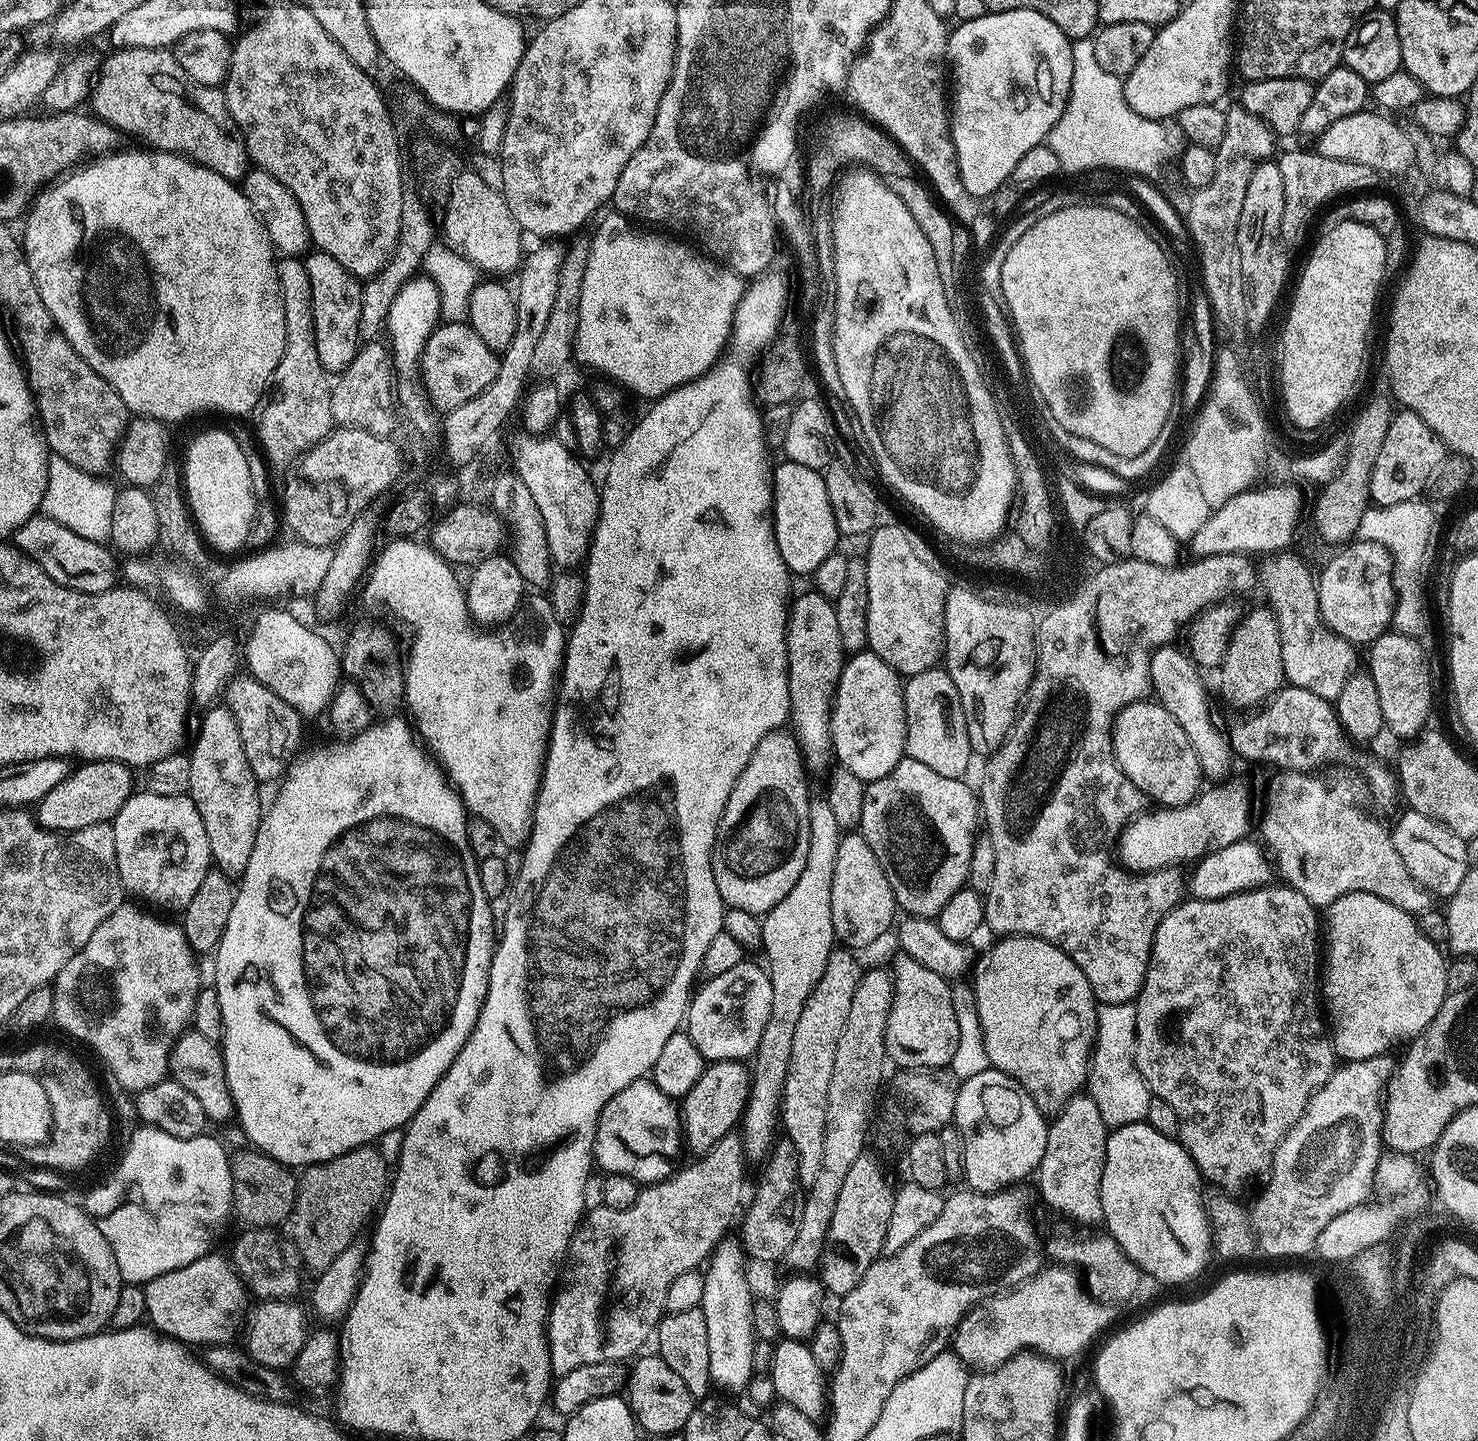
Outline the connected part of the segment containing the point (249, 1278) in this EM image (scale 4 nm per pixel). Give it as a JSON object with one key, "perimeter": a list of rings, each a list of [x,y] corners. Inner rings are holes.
{"perimeter":[[[276,1228],[243,1229],[245,1232],[232,1244],[230,1263],[240,1283],[257,1301],[285,1300],[291,1301],[300,1292],[300,1268],[302,1261],[293,1245],[279,1236]]]}

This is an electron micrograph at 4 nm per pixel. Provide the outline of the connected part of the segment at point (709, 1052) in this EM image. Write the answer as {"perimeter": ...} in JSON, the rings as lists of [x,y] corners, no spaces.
{"perimeter":[[[743,962],[738,966],[734,966],[732,970],[705,980],[704,985],[701,983],[695,989],[688,1006],[688,1015],[686,1017],[688,1037],[692,1039],[694,1046],[698,1046],[698,1050],[704,1055],[705,1061],[708,1062],[718,1060],[744,1062],[755,1057],[757,1050],[760,1049],[766,1026],[772,1022],[773,1000],[771,998],[771,978],[769,973],[763,967],[760,969],[756,964]]]}

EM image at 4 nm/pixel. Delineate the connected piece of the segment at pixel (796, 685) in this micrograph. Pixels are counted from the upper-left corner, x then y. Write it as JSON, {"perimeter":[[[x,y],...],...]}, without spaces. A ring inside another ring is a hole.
{"perimeter":[[[809,590],[793,599],[788,613],[788,685],[794,735],[809,761],[829,755],[832,746],[832,699],[844,669],[846,653],[838,635],[836,605],[818,591]]]}

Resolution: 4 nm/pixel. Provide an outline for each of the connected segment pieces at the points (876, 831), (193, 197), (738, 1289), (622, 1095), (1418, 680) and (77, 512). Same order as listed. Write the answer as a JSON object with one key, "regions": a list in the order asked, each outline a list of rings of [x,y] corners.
{"regions":[[[[905,758],[890,770],[890,774],[871,781],[864,789],[862,822],[858,832],[877,855],[893,888],[897,905],[907,915],[939,917],[942,906],[946,906],[946,902],[968,884],[970,854],[978,835],[978,796],[964,783],[963,779],[942,778],[935,770],[930,770],[930,766]]],[[[120,151],[93,159],[41,188],[23,217],[24,257],[34,274],[38,294],[42,294],[42,302],[46,302],[46,310],[50,310],[58,330],[66,342],[74,346],[86,366],[114,386],[118,398],[126,402],[133,417],[148,416],[152,420],[169,422],[184,420],[195,412],[225,412],[228,416],[236,416],[232,418],[244,418],[247,412],[255,413],[269,391],[274,370],[278,370],[278,362],[282,362],[282,354],[286,350],[286,314],[276,273],[278,256],[264,223],[257,218],[243,191],[233,181],[222,178],[222,174],[214,174],[214,170],[173,152]]],[[[717,1251],[707,1265],[699,1308],[702,1314],[706,1314],[706,1335],[710,1338],[710,1378],[713,1385],[724,1392],[744,1394],[754,1375],[754,1346],[757,1340],[752,1321],[754,1294],[748,1285],[748,1276],[740,1265],[741,1253],[724,1251]]],[[[645,1078],[626,1086],[626,1090],[618,1090],[618,1094],[606,1102],[598,1118],[592,1155],[595,1167],[601,1173],[626,1174],[647,1186],[672,1175],[672,1159],[679,1154],[680,1148],[682,1152],[677,1101],[662,1094],[662,1090],[658,1090],[651,1079]]],[[[1395,630],[1381,634],[1367,649],[1367,675],[1378,690],[1385,729],[1396,736],[1412,738],[1424,731],[1432,712],[1432,676],[1428,673],[1428,660],[1424,657],[1425,645]]],[[[49,455],[46,494],[40,503],[40,512],[54,518],[54,522],[62,522],[62,526],[74,530],[74,534],[79,534],[81,538],[90,538],[90,542],[104,544],[111,541],[117,489],[104,479],[108,478],[78,470],[78,466],[66,462],[66,458]]]]}

